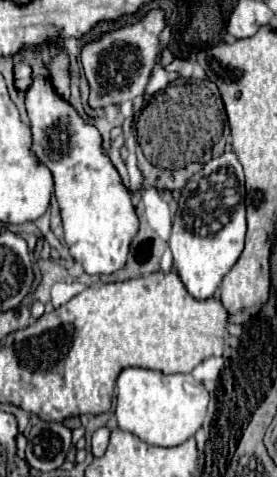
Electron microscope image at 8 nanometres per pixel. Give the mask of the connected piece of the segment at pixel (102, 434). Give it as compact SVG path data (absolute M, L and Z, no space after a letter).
M99 428L99 430L93 434L93 456L95 456L95 458L103 456L105 448L107 448L107 442L109 442L109 428Z

